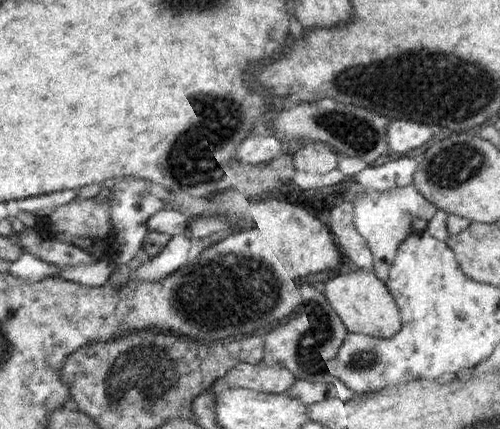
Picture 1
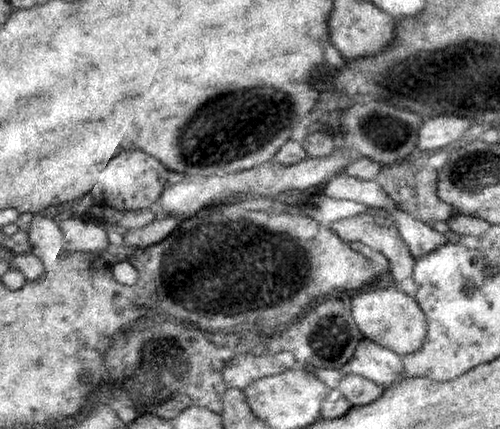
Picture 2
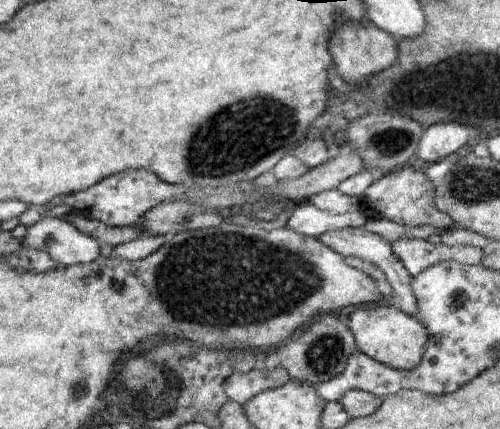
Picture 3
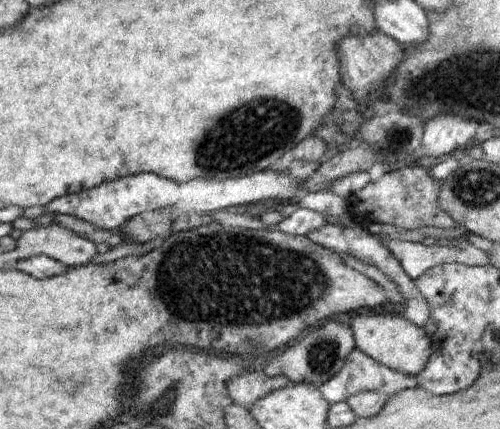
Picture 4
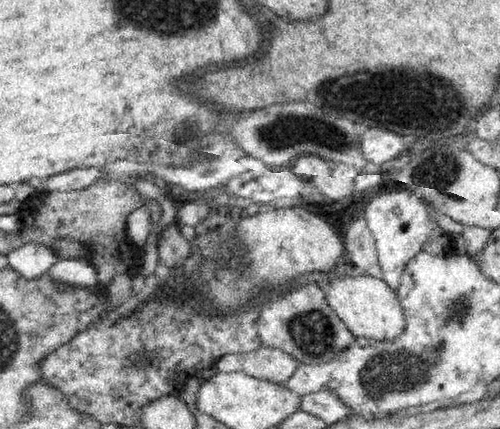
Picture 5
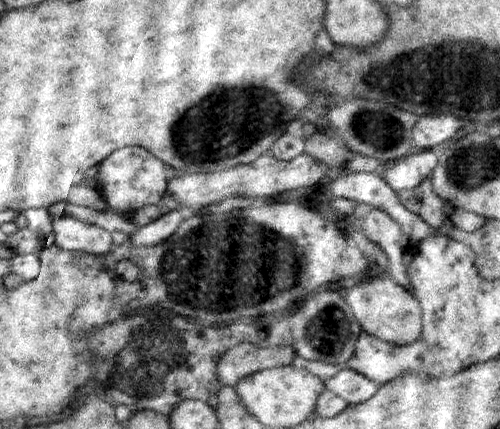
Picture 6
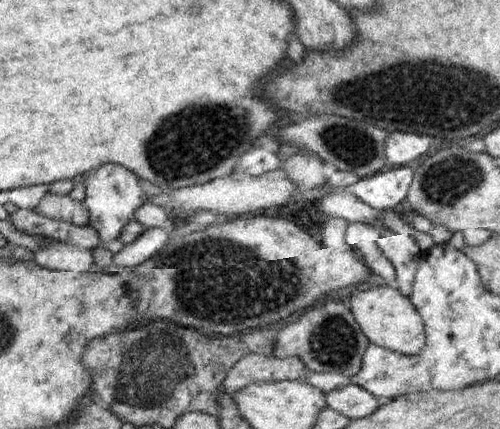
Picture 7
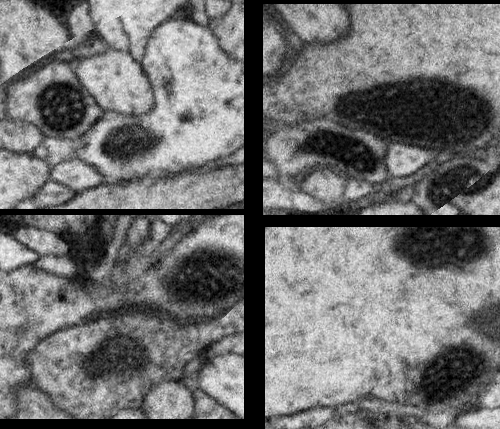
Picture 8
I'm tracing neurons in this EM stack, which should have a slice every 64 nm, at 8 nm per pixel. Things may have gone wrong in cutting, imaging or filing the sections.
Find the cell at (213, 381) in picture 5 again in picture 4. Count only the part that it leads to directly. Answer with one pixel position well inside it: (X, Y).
(296, 415)

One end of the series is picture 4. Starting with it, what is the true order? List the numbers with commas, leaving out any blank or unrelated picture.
4, 3, 2, 6, 7, 1, 8, 5

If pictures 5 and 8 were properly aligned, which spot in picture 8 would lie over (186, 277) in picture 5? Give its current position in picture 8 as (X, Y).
(157, 273)

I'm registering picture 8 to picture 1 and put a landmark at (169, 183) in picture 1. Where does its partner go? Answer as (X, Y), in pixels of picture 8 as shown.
(418, 406)

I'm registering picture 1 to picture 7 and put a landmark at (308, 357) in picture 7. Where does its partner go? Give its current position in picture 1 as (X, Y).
(298, 370)

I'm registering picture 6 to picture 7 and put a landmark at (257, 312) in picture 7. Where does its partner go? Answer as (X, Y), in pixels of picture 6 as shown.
(248, 298)

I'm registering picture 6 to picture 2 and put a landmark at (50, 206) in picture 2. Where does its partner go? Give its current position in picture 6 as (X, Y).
(49, 209)

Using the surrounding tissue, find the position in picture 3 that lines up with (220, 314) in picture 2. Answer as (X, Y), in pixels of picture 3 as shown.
(215, 326)

